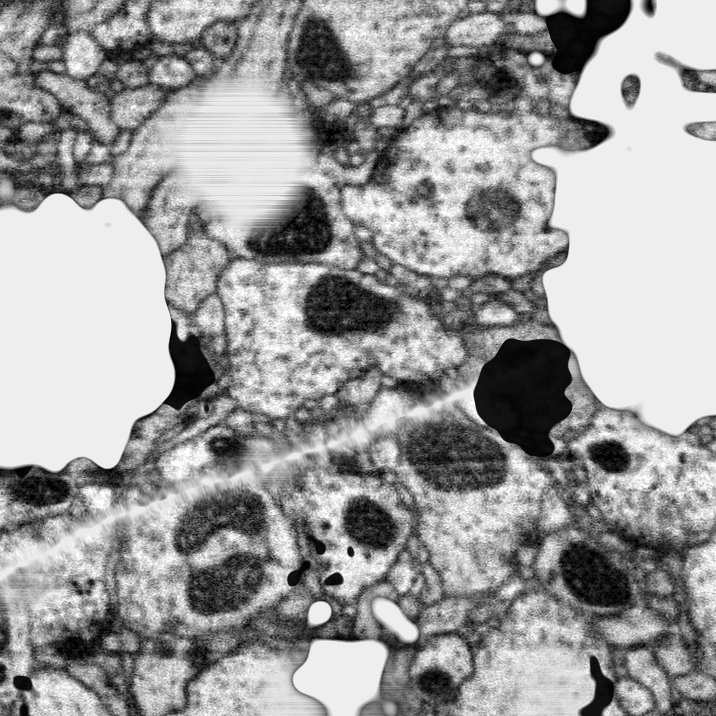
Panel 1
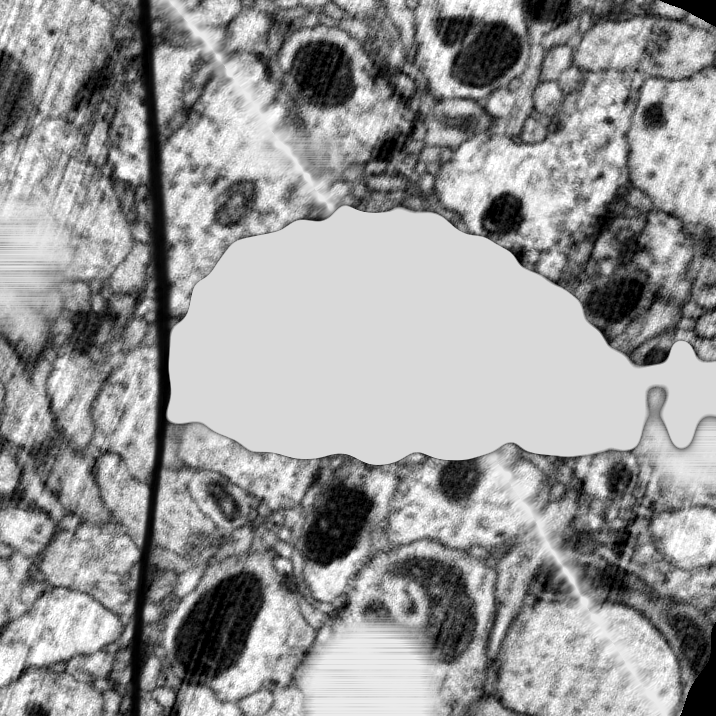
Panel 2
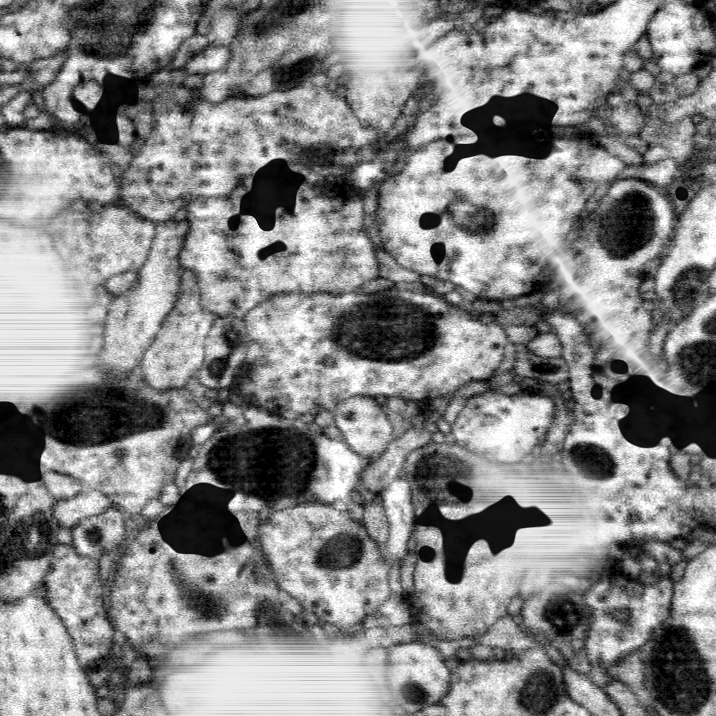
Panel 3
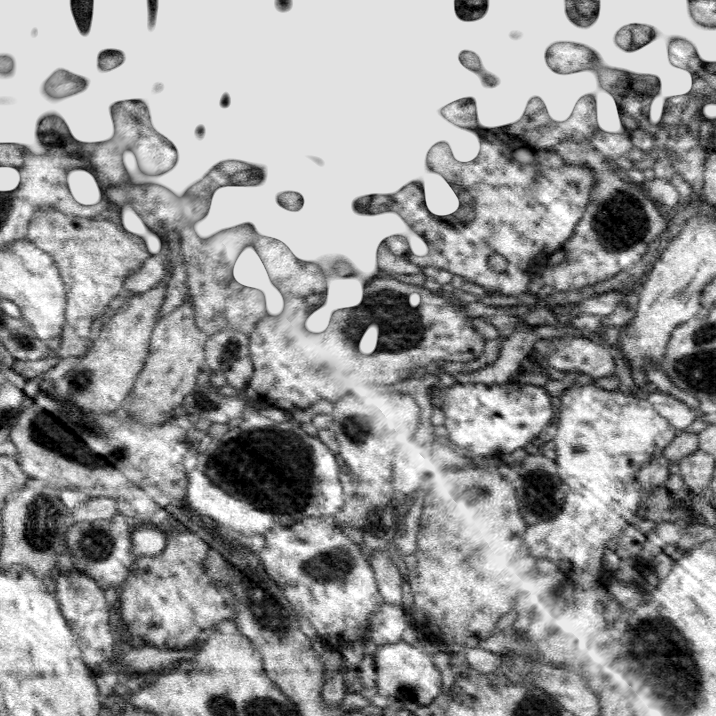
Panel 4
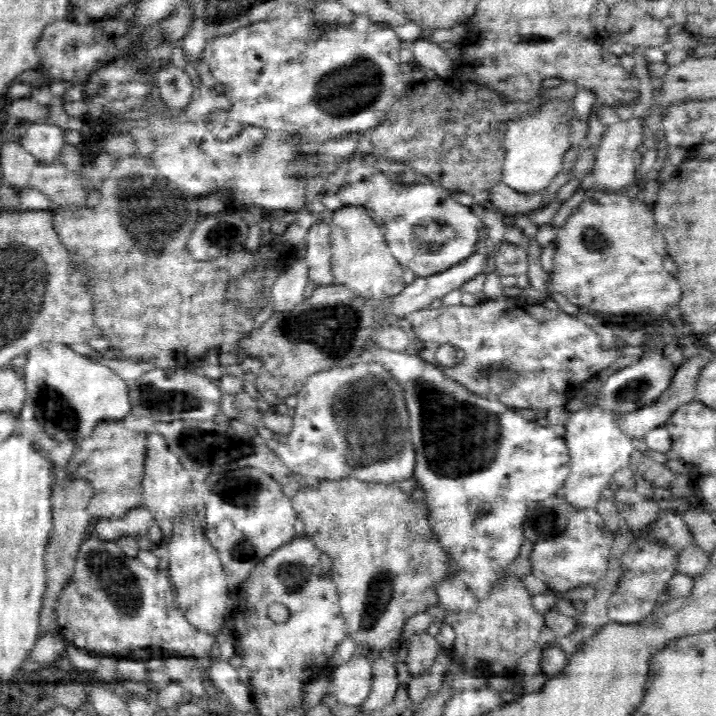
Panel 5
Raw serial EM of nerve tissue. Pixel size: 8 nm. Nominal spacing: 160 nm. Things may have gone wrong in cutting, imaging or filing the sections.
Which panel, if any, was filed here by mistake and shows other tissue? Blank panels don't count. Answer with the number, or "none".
none

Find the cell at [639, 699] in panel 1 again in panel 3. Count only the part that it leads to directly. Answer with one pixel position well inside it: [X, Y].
[580, 687]

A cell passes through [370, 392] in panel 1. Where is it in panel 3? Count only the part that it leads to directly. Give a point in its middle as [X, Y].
[368, 431]

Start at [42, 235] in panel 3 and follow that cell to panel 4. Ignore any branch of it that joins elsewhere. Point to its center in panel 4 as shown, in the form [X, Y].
[23, 272]

